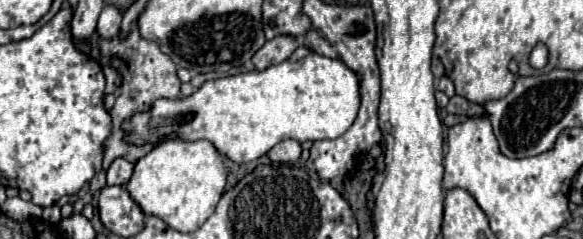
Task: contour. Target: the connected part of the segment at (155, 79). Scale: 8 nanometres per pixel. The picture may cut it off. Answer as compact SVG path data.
M133 24L131 32L127 36L117 34L115 38L99 38L97 40L99 50L101 50L101 64L103 66L111 66L113 70L119 72L121 76L121 84L115 92L115 106L109 112L113 118L113 134L109 138L109 142L105 142L105 162L103 168L107 170L115 158L125 158L129 162L137 162L139 158L143 158L147 152L153 150L153 142L145 142L141 146L131 144L125 140L125 136L129 132L123 130L123 122L133 118L139 112L149 112L153 102L159 98L171 98L171 100L179 100L181 98L181 80L177 78L177 66L173 64L173 60L161 52L161 48L155 42L149 42L145 38L141 38L139 28Z

